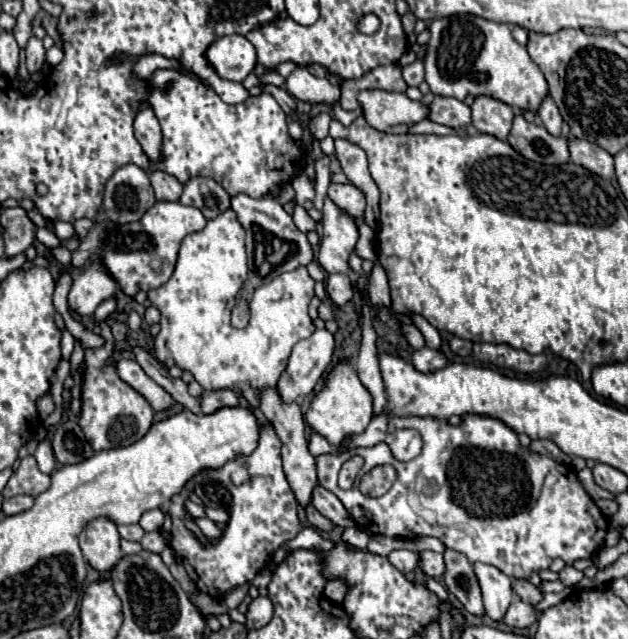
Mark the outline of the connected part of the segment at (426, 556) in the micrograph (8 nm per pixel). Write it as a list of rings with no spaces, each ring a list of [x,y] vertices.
[[[429,550],[421,552],[421,554],[419,554],[419,568],[421,568],[427,576],[431,576],[431,578],[439,578],[439,576],[443,576],[443,572],[445,572],[443,554],[429,552]]]

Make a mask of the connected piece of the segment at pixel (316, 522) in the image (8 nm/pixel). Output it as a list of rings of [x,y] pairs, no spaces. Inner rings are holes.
[[[311,504],[305,508],[305,516],[307,516],[307,522],[317,528],[317,530],[323,530],[323,532],[329,532],[333,528],[333,522],[327,520],[323,514],[319,514]]]

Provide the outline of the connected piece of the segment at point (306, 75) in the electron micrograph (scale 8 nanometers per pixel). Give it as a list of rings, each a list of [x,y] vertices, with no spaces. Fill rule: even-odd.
[[[297,68],[287,76],[285,82],[285,90],[301,100],[301,102],[309,102],[309,104],[327,104],[329,108],[333,108],[335,104],[339,104],[341,100],[341,88],[333,86],[327,78],[317,78],[313,76],[307,68]]]

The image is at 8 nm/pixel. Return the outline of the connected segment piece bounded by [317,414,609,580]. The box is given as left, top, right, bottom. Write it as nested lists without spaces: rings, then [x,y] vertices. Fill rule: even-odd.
[[[469,414],[463,418],[461,428],[435,418],[395,418],[393,424],[397,424],[397,430],[413,428],[423,438],[423,452],[409,462],[395,460],[385,442],[355,450],[343,450],[339,446],[335,456],[325,454],[319,456],[317,462],[319,484],[343,502],[347,512],[367,534],[397,538],[435,536],[447,548],[463,552],[471,562],[497,566],[517,580],[529,580],[533,572],[547,570],[553,558],[561,558],[565,564],[593,558],[599,544],[603,546],[609,528],[607,518],[583,490],[577,472],[571,466],[535,454],[535,464],[545,476],[541,488],[533,486],[529,450],[519,444],[517,434],[501,420]],[[353,456],[361,456],[365,464],[355,484],[349,490],[341,490],[337,486],[339,470],[345,460]],[[379,464],[393,464],[397,480],[381,498],[363,496],[359,492],[359,480]],[[449,468],[455,470],[455,480],[459,480],[455,486],[448,482]],[[461,480],[467,480],[465,496],[457,496]]]

